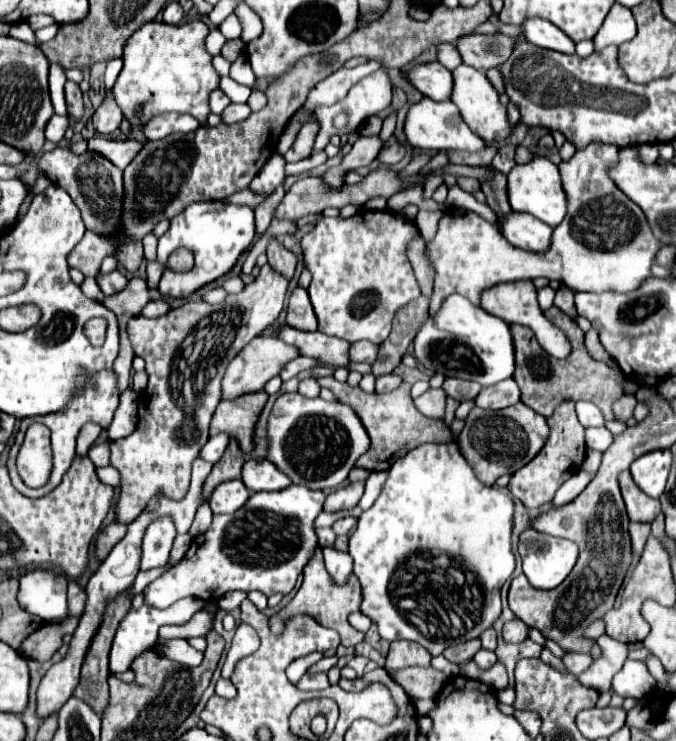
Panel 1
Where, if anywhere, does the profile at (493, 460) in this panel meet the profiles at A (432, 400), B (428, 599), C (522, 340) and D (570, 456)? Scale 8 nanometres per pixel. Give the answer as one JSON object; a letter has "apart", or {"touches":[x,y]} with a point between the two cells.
{"A":"apart","B":{"touches":[471,466]},"C":{"touches":[533,410]},"D":{"touches":[539,449]}}

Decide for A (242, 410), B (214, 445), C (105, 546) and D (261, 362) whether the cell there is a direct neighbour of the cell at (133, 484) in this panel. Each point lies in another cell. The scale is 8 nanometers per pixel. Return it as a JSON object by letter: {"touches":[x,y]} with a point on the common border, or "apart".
{"A":{"touches":[212,416]},"B":{"touches":[204,444]},"C":{"touches":[121,522]},"D":{"touches":[230,362]}}

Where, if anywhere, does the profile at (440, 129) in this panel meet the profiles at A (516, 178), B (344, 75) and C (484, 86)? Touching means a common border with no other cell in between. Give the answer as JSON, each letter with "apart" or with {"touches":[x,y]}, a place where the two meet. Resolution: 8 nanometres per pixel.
{"A":"apart","B":"apart","C":{"touches":[466,122]}}

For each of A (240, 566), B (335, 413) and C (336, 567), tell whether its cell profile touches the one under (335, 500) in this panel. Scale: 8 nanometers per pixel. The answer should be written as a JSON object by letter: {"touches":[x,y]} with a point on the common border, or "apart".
{"A":{"touches":[324,501]},"B":{"touches":[337,487]},"C":"apart"}

